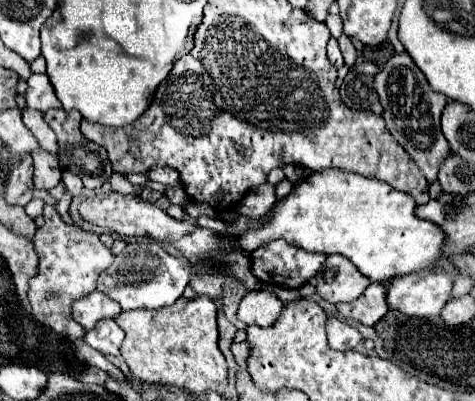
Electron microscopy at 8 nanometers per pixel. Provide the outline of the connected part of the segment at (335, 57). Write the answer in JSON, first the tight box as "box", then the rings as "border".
{"box":[327,37,344,68],"border":[[[331,37],[327,44],[327,56],[330,63],[332,63],[332,65],[334,65],[336,68],[340,68],[344,65],[341,50],[338,46],[337,40],[334,37]]]}

